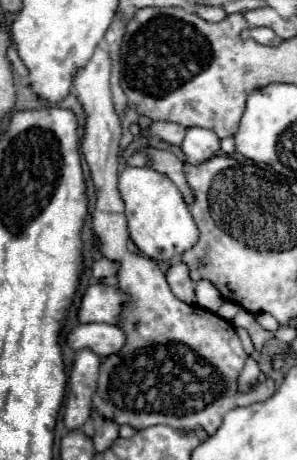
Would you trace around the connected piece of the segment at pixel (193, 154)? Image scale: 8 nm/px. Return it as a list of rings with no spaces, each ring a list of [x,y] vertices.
[[[190,127],[184,137],[182,151],[190,163],[204,163],[220,151],[220,139],[212,129]]]

